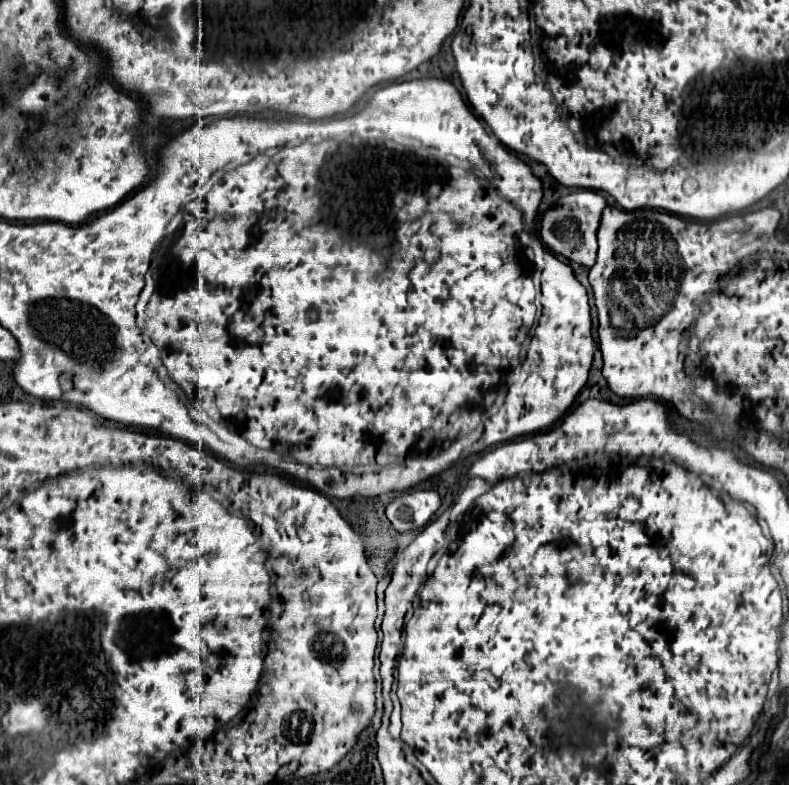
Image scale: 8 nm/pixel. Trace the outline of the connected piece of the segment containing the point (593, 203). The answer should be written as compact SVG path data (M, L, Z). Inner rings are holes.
M588 190L574 192L562 200L562 206L554 206L542 216L540 236L552 252L562 254L568 260L590 268L596 262L596 250L598 250L596 232L598 232L600 216L604 208L606 208L606 200L602 194L588 192Z

